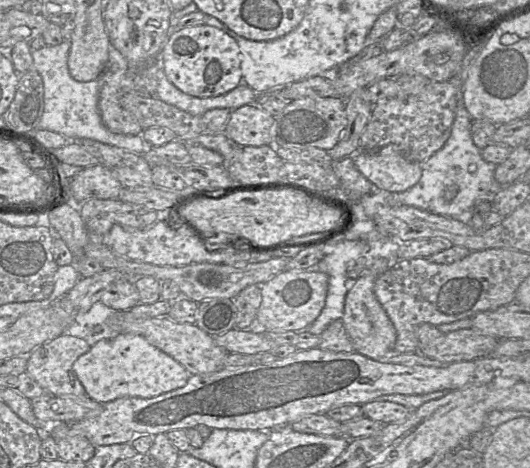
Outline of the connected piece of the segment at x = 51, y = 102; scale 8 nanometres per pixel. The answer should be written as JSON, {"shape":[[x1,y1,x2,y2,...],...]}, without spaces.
{"shape":[[64,40,56,46,32,50,33,68,40,74,44,87,44,110,38,129,57,132,69,140,90,139,118,148,144,154,148,149,141,135,123,135,108,130,102,122,99,101,99,78,90,82,74,80,68,69,71,42]]}

